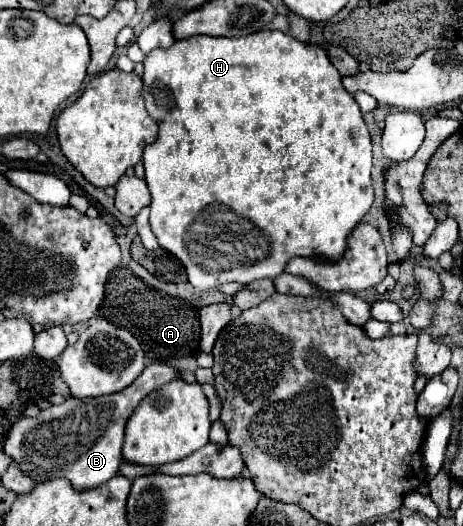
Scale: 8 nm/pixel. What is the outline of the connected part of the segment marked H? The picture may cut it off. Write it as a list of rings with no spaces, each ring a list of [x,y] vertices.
[[[278,30],[256,32],[250,36],[228,38],[196,35],[188,40],[176,40],[170,48],[158,48],[144,60],[144,100],[152,118],[160,124],[160,136],[144,152],[146,184],[152,194],[150,226],[160,246],[172,252],[186,268],[188,282],[198,290],[212,290],[224,282],[248,284],[258,278],[276,278],[284,272],[290,258],[320,258],[338,262],[346,248],[348,236],[362,222],[374,202],[372,188],[372,146],[370,134],[362,120],[360,108],[350,92],[342,86],[342,76],[332,66],[324,48],[292,40]]]

